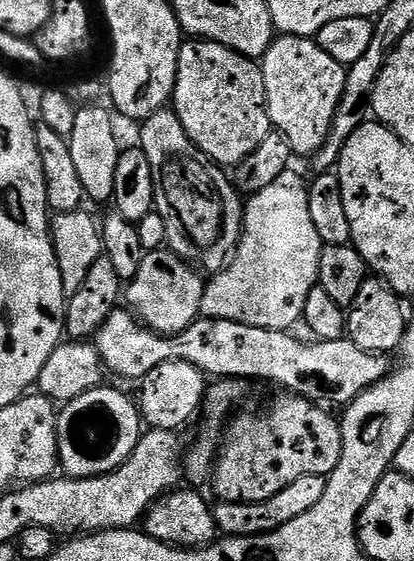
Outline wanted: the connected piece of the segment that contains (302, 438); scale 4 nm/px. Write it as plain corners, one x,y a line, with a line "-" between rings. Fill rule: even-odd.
290,392
280,393
280,398
275,398
268,408
267,414
239,414
236,413
229,422
229,433
226,435
225,441
222,443
219,451
219,460
215,463
215,476
213,479
213,491
215,490
216,499
219,502
264,502
273,496
277,496
277,492
281,492
281,488
289,488
289,484
293,484
293,480
301,480
301,476
317,476
318,474
329,476
337,468
337,464
341,460
341,452
343,451
343,427
340,419
335,418
331,414
326,414
322,405
310,402
308,398
302,398
300,394
292,394

